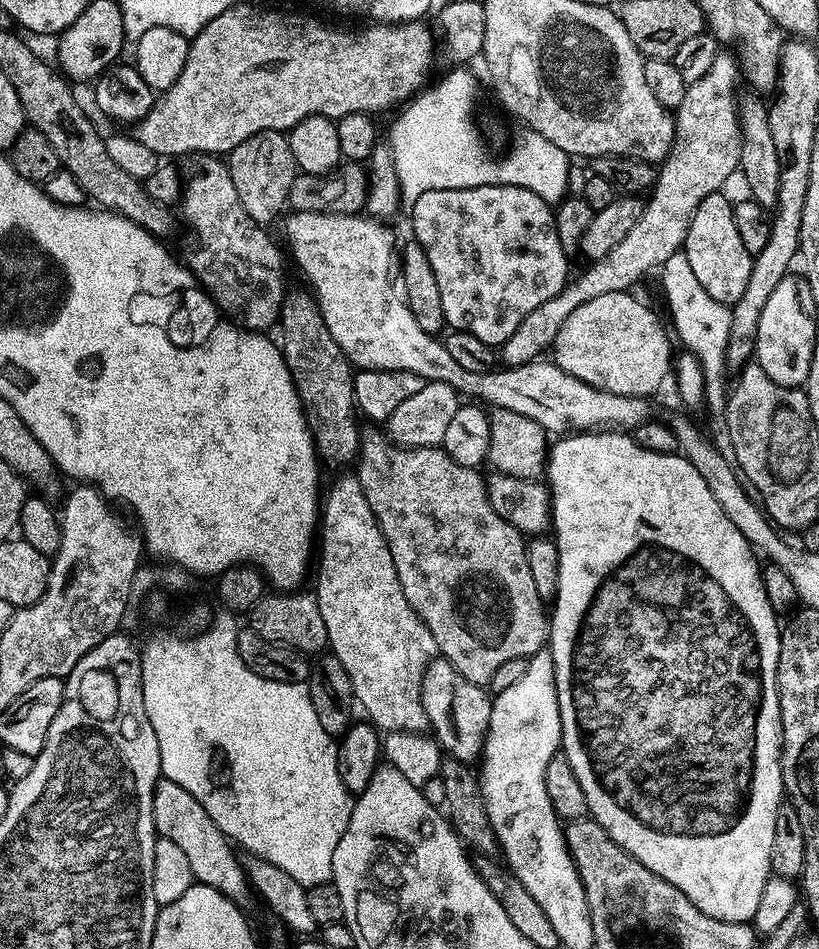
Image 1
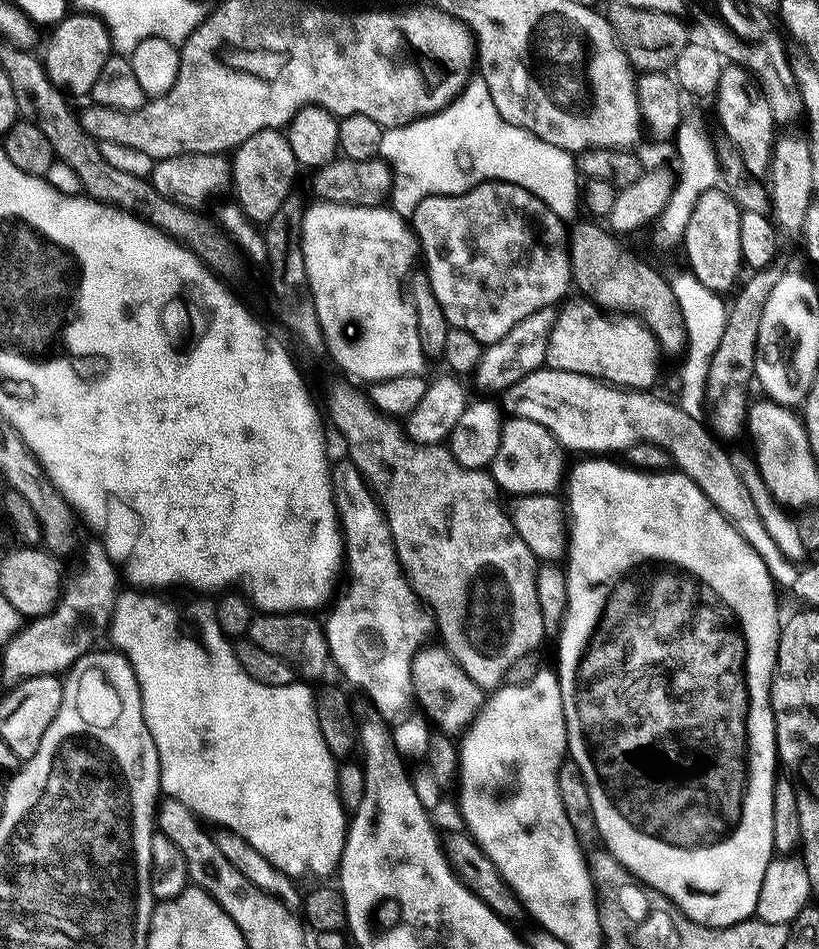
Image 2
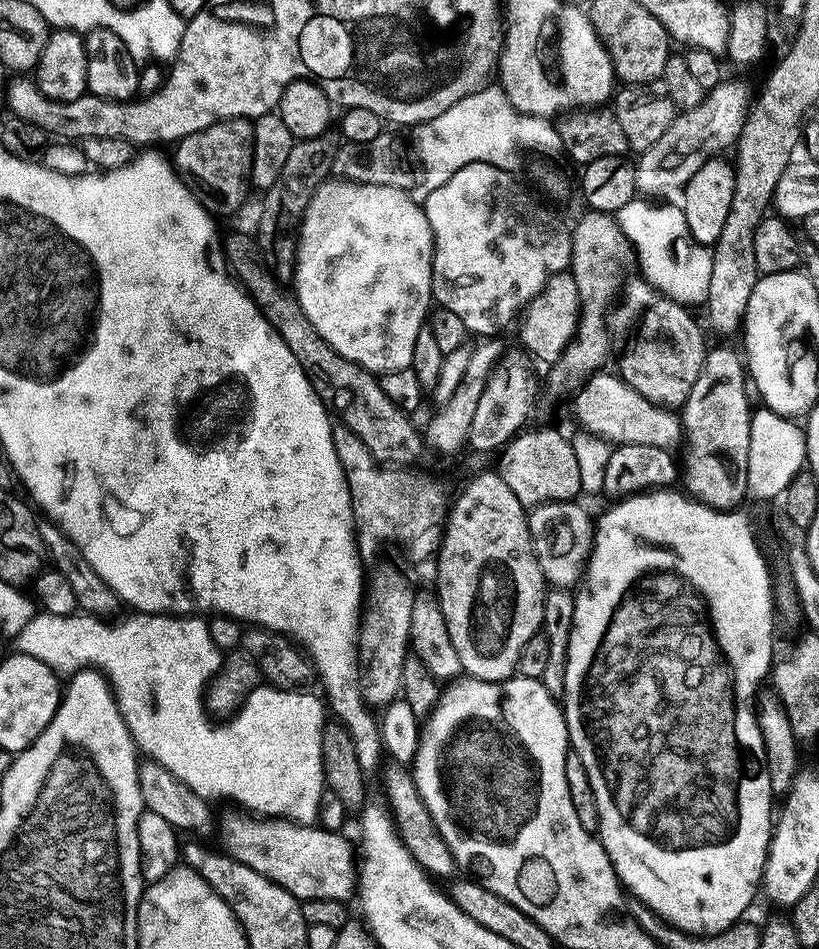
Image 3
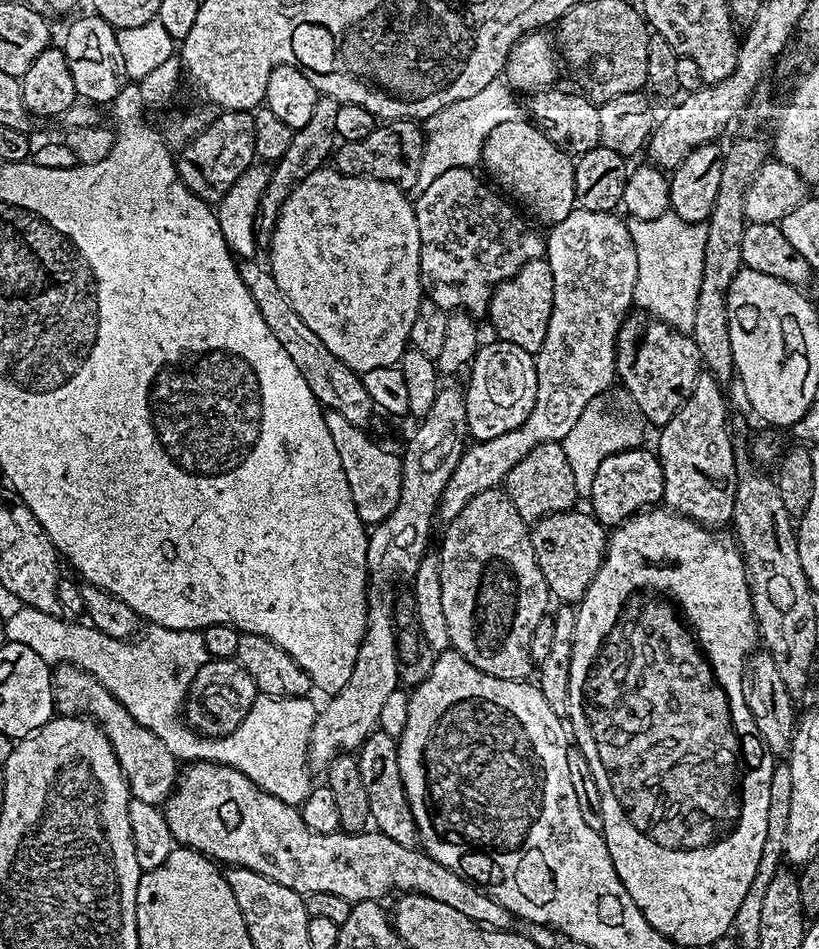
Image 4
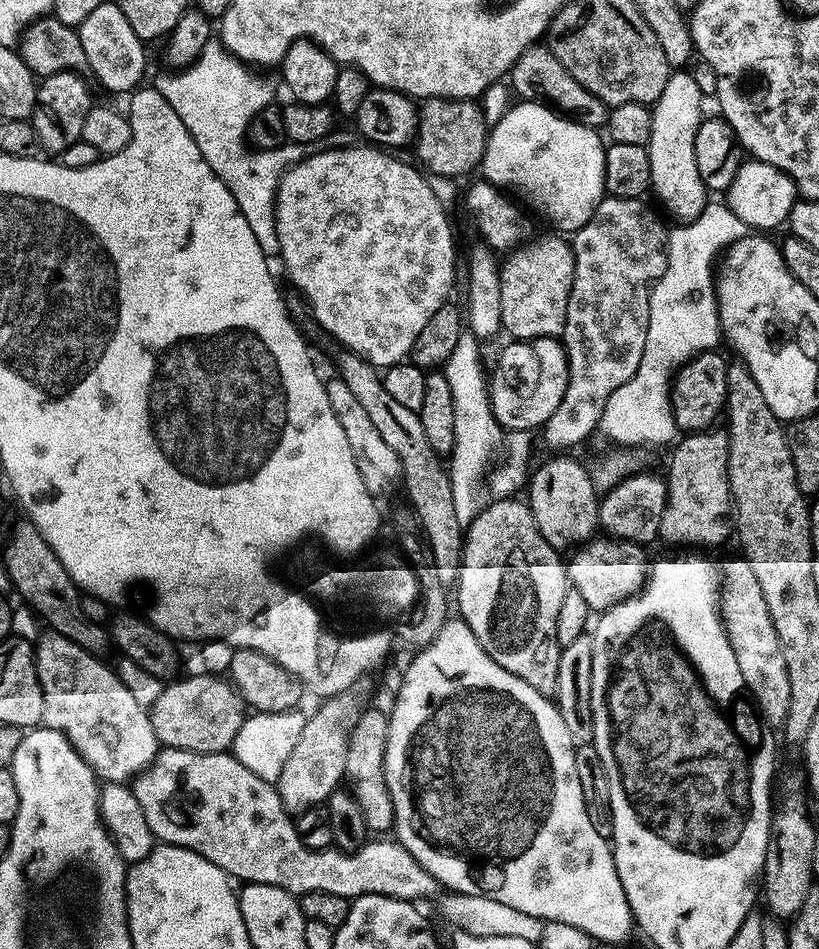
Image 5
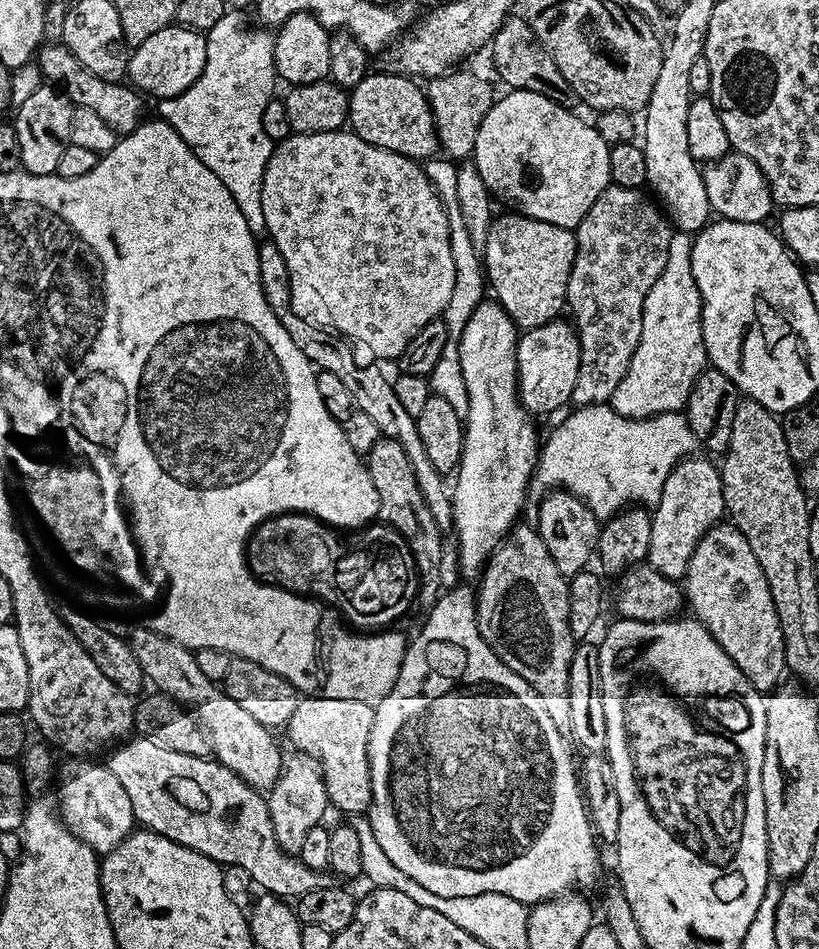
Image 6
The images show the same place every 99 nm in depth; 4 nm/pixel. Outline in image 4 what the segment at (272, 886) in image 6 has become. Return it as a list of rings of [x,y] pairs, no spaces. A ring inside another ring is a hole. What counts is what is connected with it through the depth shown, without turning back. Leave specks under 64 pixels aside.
[[[192,762],[185,768],[188,769],[185,772],[183,769],[179,773],[171,796],[162,805],[164,817],[170,826],[170,834],[177,845],[201,852],[203,856],[224,866],[254,870],[278,882],[278,886],[286,886],[301,894],[325,892],[338,894],[338,898],[346,898],[353,902],[380,902],[385,899],[383,896],[388,896],[391,892],[415,894],[434,898],[434,902],[446,902],[446,906],[458,910],[458,914],[466,914],[466,918],[489,930],[508,930],[513,927],[514,917],[510,910],[506,910],[506,906],[487,896],[472,881],[442,866],[442,862],[434,862],[434,858],[430,858],[423,850],[402,846],[375,830],[365,830],[356,835],[343,831],[334,834],[314,834],[314,830],[310,830],[310,826],[302,822],[302,814],[297,805],[287,804],[264,792],[254,782],[250,782],[250,778],[246,778],[244,772],[234,770],[225,764],[207,762]]]

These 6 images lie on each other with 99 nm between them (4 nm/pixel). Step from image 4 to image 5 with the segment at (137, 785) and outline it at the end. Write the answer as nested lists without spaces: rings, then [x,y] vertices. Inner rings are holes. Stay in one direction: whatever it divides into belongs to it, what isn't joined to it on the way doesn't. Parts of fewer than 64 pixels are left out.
[[[48,630],[35,641],[38,682],[42,686],[43,727],[61,732],[75,746],[82,759],[93,768],[101,781],[128,784],[137,774],[147,770],[156,760],[162,745],[154,734],[149,709],[130,694],[130,690],[100,661],[99,655],[88,652],[70,638]]]

